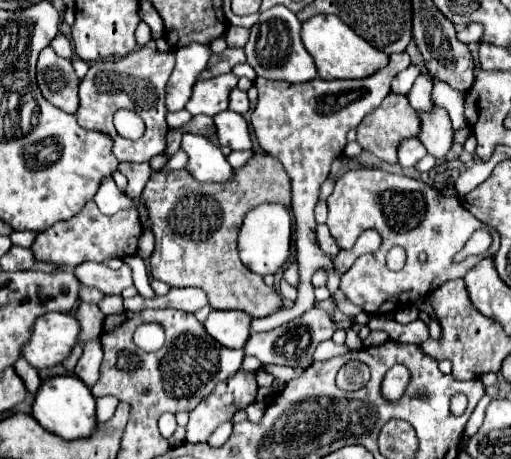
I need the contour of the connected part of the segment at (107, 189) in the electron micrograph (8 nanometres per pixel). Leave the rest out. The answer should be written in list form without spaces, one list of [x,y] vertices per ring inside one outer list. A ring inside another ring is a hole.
[[[106,177],[102,179],[100,189],[98,189],[98,193],[94,196],[94,201],[96,201],[96,205],[100,207],[100,211],[108,216],[120,211],[122,207],[136,207],[136,209],[140,211],[142,223],[146,223],[146,215],[144,215],[144,211],[140,209],[140,203],[126,199],[126,197],[118,191],[118,187],[116,187],[116,183],[114,183],[112,179],[106,179]]]

